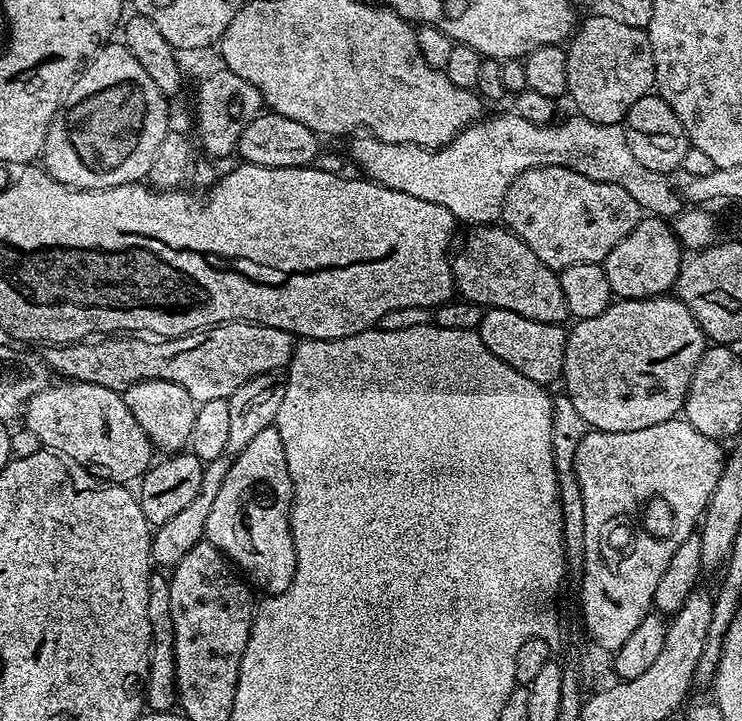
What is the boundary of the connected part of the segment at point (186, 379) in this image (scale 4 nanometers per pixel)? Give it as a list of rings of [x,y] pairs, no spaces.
[[[213,324],[200,332],[187,332],[185,336],[171,338],[141,338],[136,334],[112,334],[107,338],[96,338],[91,342],[62,344],[47,349],[46,363],[53,373],[61,372],[63,379],[78,384],[97,384],[123,393],[130,386],[143,380],[165,380],[174,382],[200,404],[211,400],[227,400],[250,378],[267,372],[280,372],[292,362],[294,337],[289,332],[265,324]]]

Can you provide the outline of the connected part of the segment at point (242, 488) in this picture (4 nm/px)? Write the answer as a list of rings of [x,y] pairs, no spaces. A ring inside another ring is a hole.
[[[276,427],[260,431],[246,450],[235,453],[230,474],[226,474],[226,482],[222,482],[222,490],[218,490],[218,498],[214,498],[214,506],[206,518],[204,534],[264,594],[277,596],[292,585],[296,573],[292,479]]]

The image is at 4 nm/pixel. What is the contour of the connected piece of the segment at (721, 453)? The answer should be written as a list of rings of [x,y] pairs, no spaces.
[[[683,418],[658,422],[658,426],[646,426],[646,430],[630,430],[629,432],[589,430],[578,443],[575,470],[578,486],[581,487],[583,509],[586,512],[585,574],[582,575],[580,581],[578,609],[584,616],[585,629],[592,642],[613,650],[620,648],[622,642],[626,642],[626,638],[630,638],[630,634],[634,634],[638,622],[642,622],[642,618],[646,618],[653,611],[654,589],[662,579],[662,573],[666,570],[670,558],[674,558],[674,550],[678,550],[678,546],[682,546],[682,542],[686,542],[686,538],[690,538],[697,531],[704,511],[707,510],[710,498],[714,494],[714,486],[718,486],[718,478],[722,474],[725,455],[726,452],[721,441],[711,440],[706,434],[694,430],[694,426],[690,426]]]

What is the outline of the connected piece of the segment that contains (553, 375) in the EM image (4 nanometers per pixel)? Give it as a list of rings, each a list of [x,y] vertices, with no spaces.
[[[488,308],[478,331],[486,350],[490,350],[494,358],[502,358],[506,366],[514,366],[518,374],[526,374],[526,378],[545,386],[552,386],[563,377],[568,334],[561,325],[534,322],[522,318],[522,314],[514,314],[514,310]]]

